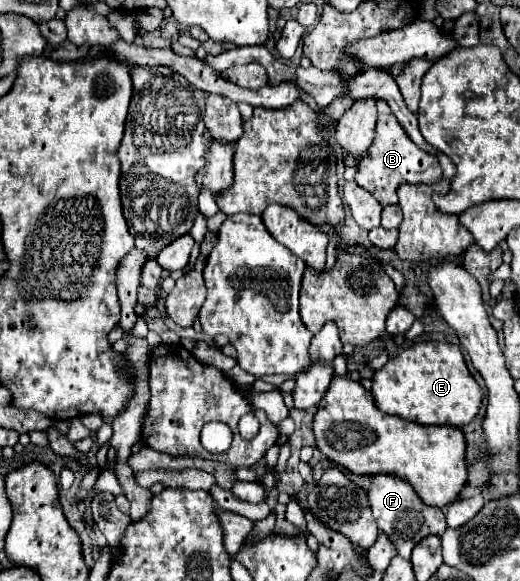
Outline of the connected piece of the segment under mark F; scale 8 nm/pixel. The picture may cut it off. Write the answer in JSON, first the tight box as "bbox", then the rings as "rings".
{"bbox":[367,474,447,558],"rings":[[[391,474],[371,476],[371,484],[367,488],[367,500],[371,504],[371,512],[379,530],[393,542],[393,546],[397,548],[397,554],[403,558],[411,556],[411,550],[419,540],[423,540],[429,534],[441,536],[447,528],[445,514],[435,506],[423,504],[415,494],[415,490],[411,488],[411,484],[407,484],[397,476],[391,476]]]}

